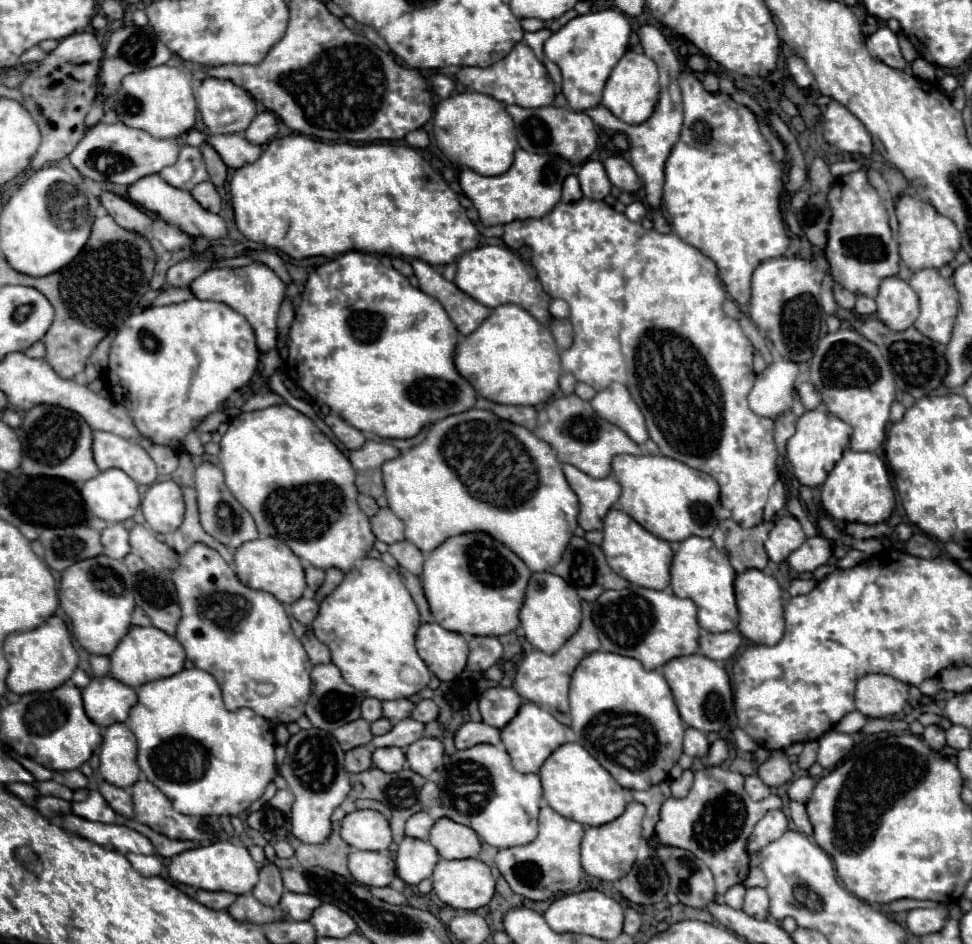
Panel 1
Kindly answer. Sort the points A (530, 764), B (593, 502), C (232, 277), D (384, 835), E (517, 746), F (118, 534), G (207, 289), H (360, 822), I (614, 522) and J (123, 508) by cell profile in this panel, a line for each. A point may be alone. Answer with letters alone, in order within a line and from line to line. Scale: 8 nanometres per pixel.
A E
B
C G
D H
F
I
J

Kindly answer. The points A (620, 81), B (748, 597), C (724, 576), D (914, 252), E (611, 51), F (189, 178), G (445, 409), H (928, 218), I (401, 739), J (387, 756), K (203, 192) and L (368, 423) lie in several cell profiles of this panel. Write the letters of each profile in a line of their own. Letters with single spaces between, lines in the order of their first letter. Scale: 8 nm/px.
A
B
C
D H
E
F
G L
I
J
K

